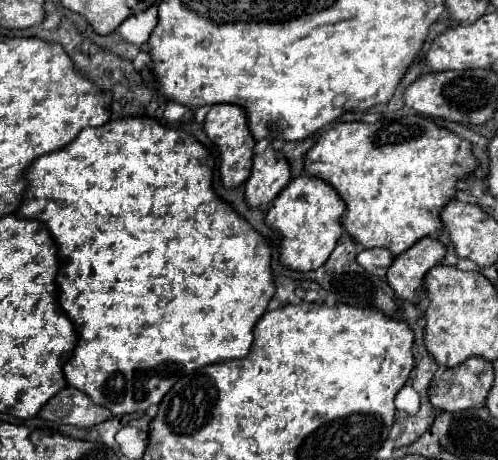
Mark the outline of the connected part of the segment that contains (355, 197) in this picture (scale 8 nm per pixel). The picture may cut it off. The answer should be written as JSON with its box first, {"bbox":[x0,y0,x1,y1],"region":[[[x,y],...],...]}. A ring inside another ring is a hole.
{"bbox":[304,114,478,256],"region":[[[410,114],[410,116],[402,116],[402,124],[400,124],[400,120],[378,120],[378,122],[374,122],[374,124],[368,124],[368,122],[340,122],[340,124],[334,124],[334,126],[328,128],[328,130],[318,138],[318,142],[308,150],[304,170],[306,170],[308,174],[312,174],[314,178],[322,178],[322,180],[326,180],[328,184],[332,184],[332,186],[336,188],[336,192],[340,194],[340,198],[346,202],[344,230],[346,230],[358,244],[362,244],[362,246],[366,246],[366,248],[382,246],[382,248],[390,250],[394,256],[400,256],[400,254],[406,252],[412,244],[416,244],[420,238],[430,236],[430,234],[434,234],[434,232],[438,232],[438,230],[444,228],[440,214],[442,214],[444,206],[446,206],[450,200],[456,198],[456,192],[458,192],[456,182],[458,182],[460,178],[466,178],[468,174],[472,174],[476,166],[478,166],[478,160],[474,158],[472,146],[470,146],[468,140],[456,136],[456,134],[450,132],[448,128],[442,128],[442,126],[434,124],[434,122],[432,122],[430,118],[426,118],[426,116]]]}

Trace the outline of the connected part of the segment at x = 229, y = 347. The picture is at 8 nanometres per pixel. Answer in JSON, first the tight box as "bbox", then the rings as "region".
{"bbox":[16,116,276,416],"region":[[[128,116],[120,120],[110,120],[98,128],[84,128],[74,142],[66,148],[56,150],[54,154],[46,154],[38,158],[26,172],[28,188],[20,210],[16,212],[20,218],[40,220],[48,226],[52,238],[60,248],[60,256],[64,264],[56,276],[58,284],[58,302],[62,310],[74,322],[78,332],[78,346],[74,348],[72,358],[64,366],[68,386],[74,386],[88,394],[96,404],[106,406],[114,416],[148,410],[150,404],[160,404],[164,394],[182,378],[202,366],[244,358],[254,342],[254,326],[264,316],[268,302],[272,300],[276,286],[272,278],[272,246],[268,240],[256,232],[228,202],[224,202],[212,188],[212,170],[214,170],[214,156],[212,152],[200,144],[194,136],[180,128],[166,126],[150,116]]]}

